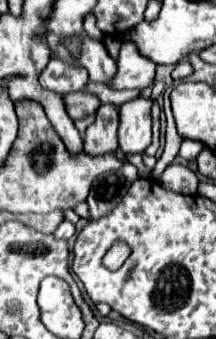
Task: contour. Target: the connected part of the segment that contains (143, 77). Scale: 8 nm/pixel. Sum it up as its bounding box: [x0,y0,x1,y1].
[107,42,157,90]

